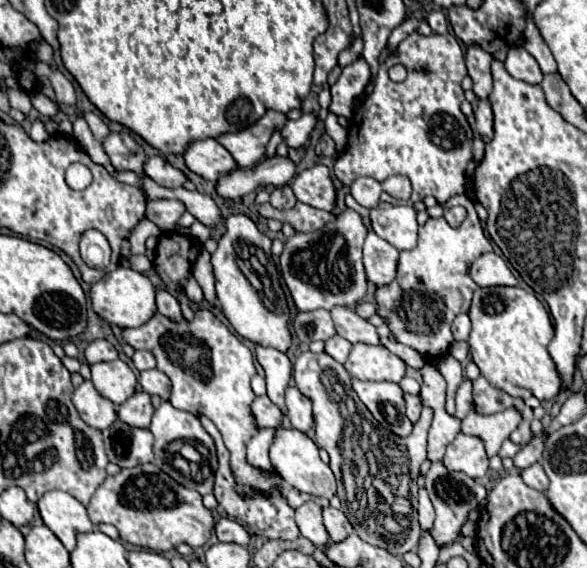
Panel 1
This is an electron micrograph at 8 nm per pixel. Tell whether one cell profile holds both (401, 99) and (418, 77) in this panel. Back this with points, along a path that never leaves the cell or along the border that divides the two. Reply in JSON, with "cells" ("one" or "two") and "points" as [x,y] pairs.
{"cells":"one","points":[[415,91]]}

